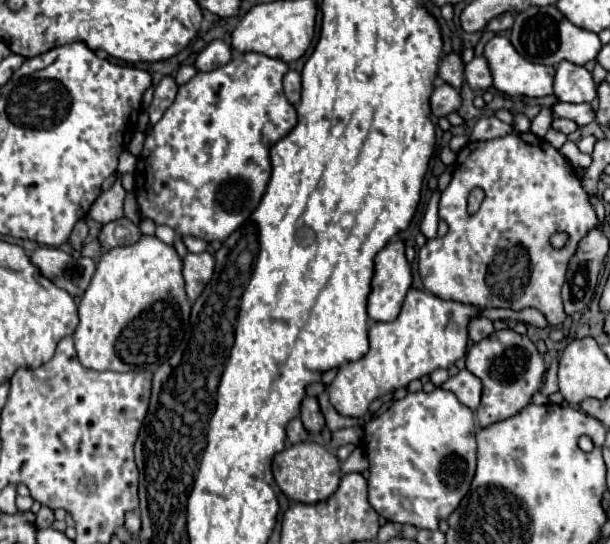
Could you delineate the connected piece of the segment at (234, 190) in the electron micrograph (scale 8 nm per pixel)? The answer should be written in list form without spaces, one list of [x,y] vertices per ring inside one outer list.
[[[247,52],[235,54],[229,64],[213,72],[197,72],[195,78],[179,86],[175,102],[147,134],[145,148],[137,158],[135,196],[141,220],[169,226],[177,234],[223,242],[249,218],[271,178],[271,146],[297,124],[297,112],[283,94],[281,78],[287,70],[289,66],[283,60]]]

